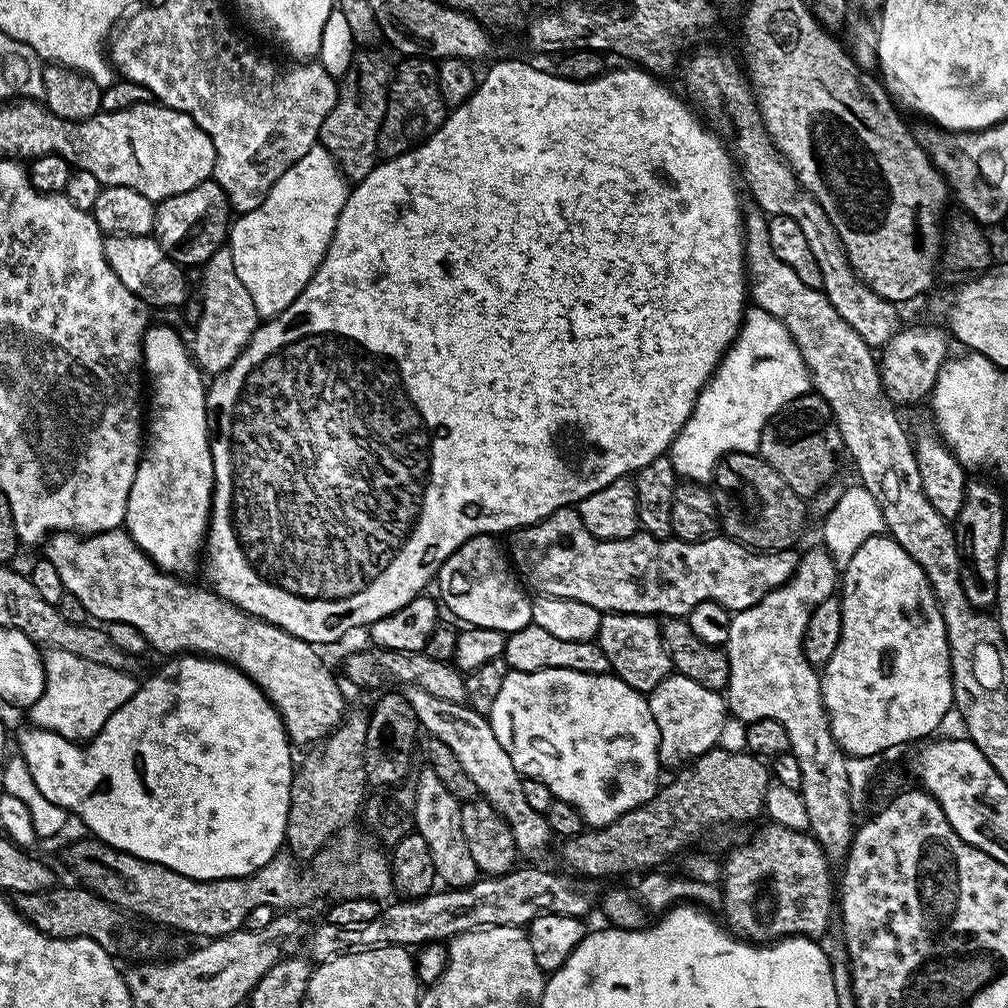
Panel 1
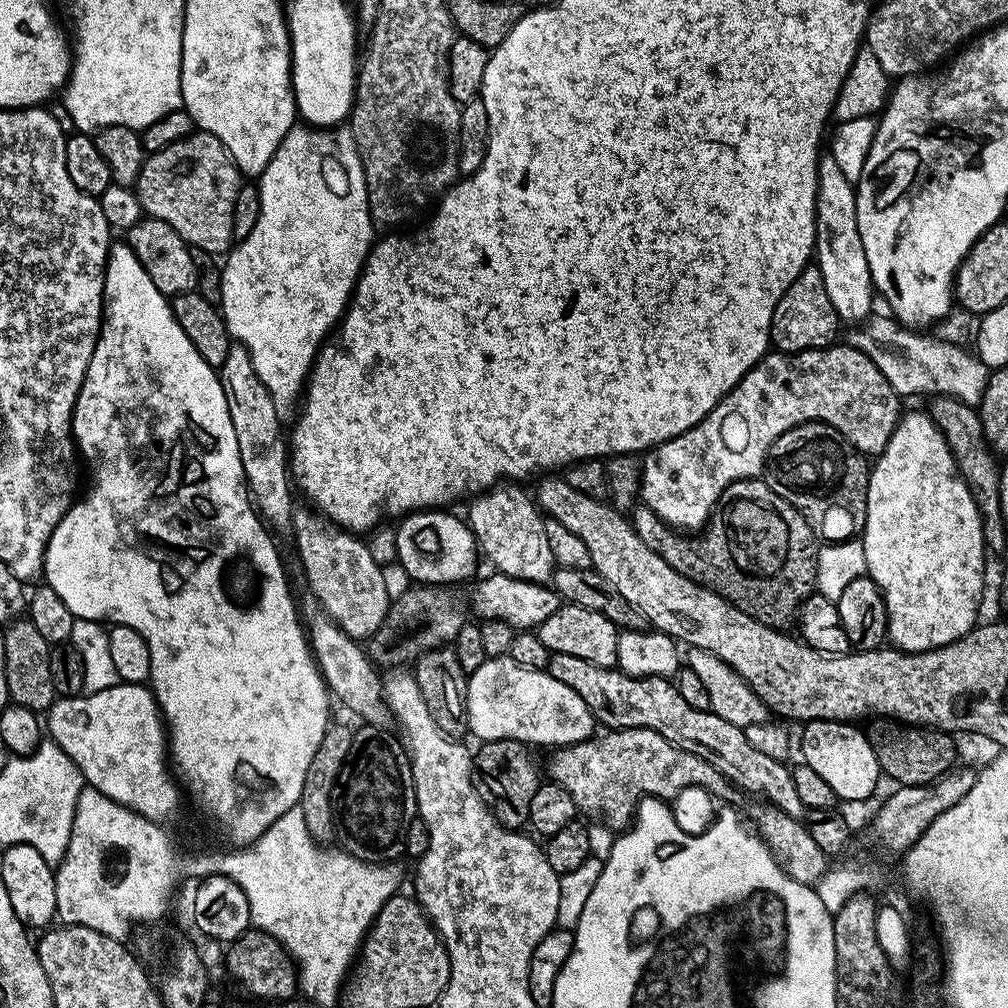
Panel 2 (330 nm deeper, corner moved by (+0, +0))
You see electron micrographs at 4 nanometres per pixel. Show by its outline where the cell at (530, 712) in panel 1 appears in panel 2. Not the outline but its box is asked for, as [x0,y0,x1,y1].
[468,656,594,744]

